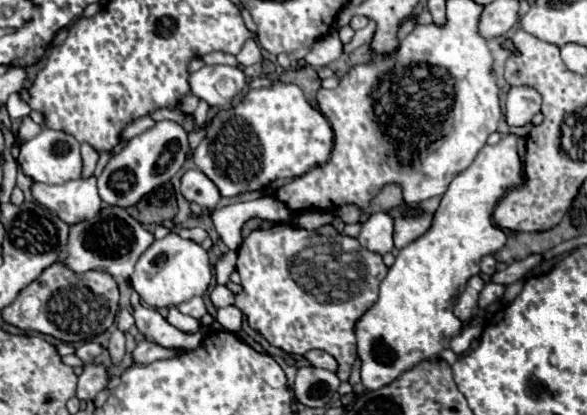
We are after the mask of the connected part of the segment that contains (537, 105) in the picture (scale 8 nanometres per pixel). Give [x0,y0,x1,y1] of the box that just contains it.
[505,87,541,127]

